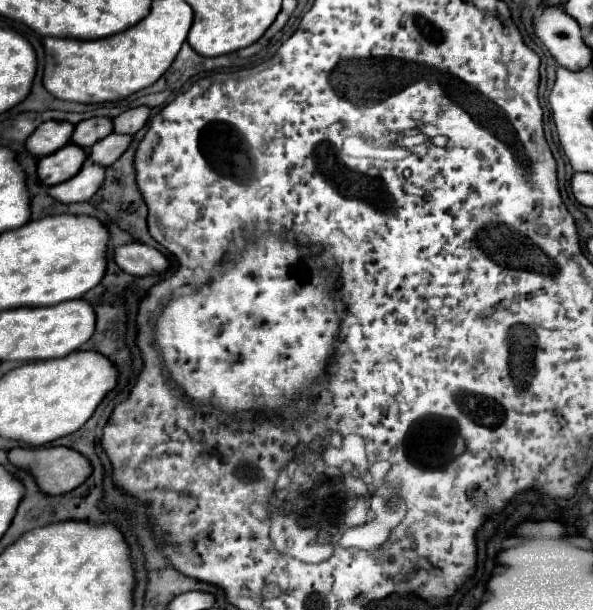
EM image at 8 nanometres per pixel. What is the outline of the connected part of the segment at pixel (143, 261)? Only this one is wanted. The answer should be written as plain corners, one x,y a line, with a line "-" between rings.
127,244
115,250
115,262
133,276
161,274
169,268
169,260
155,248
145,244

